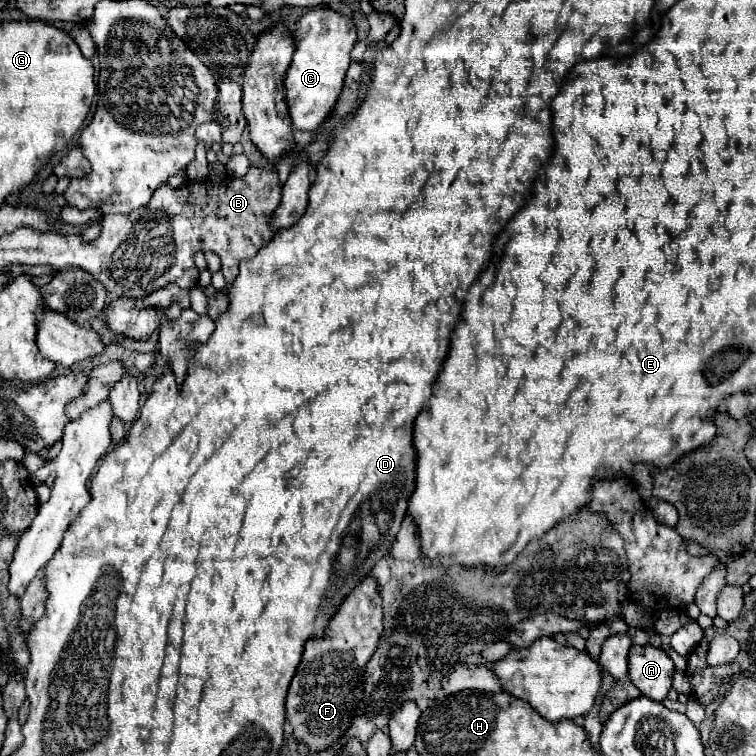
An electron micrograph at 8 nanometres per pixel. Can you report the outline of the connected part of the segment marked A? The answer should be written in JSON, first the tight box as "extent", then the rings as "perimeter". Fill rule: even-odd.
{"extent":[629,644,673,702],"perimeter":[[[633,644],[629,652],[629,678],[651,700],[661,702],[673,686],[673,660],[651,644]]]}

